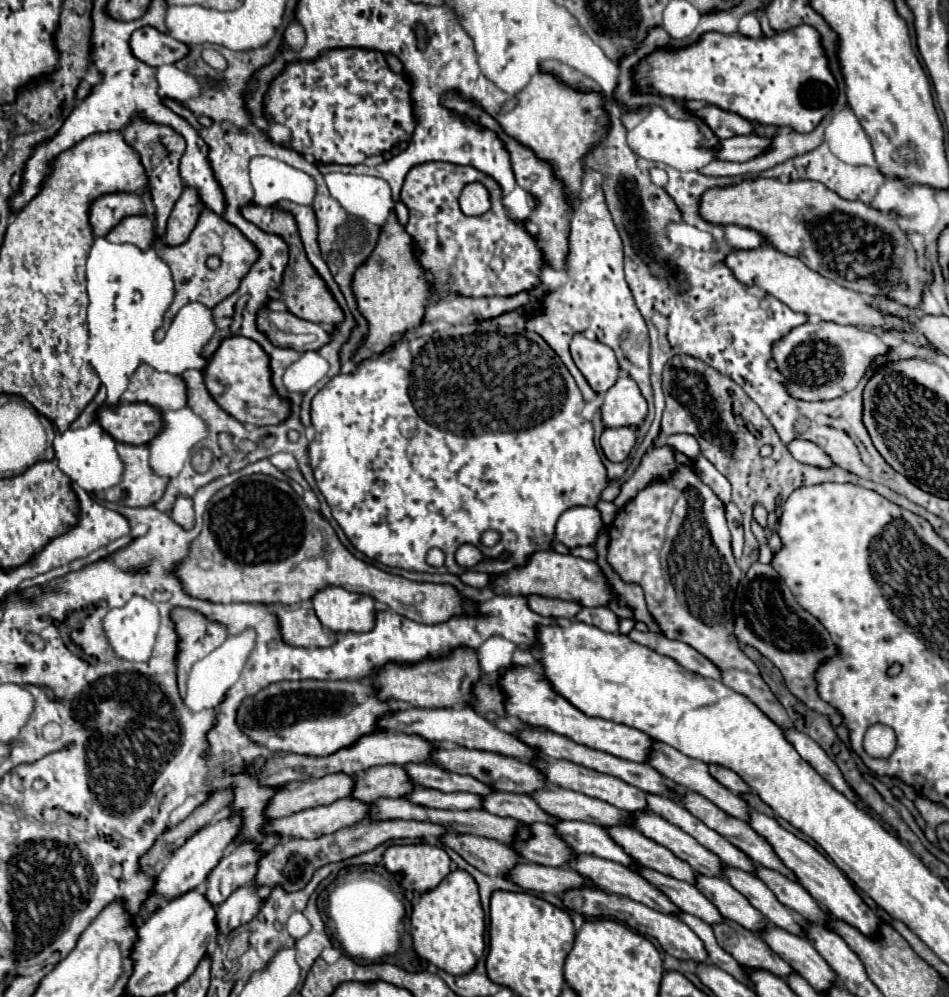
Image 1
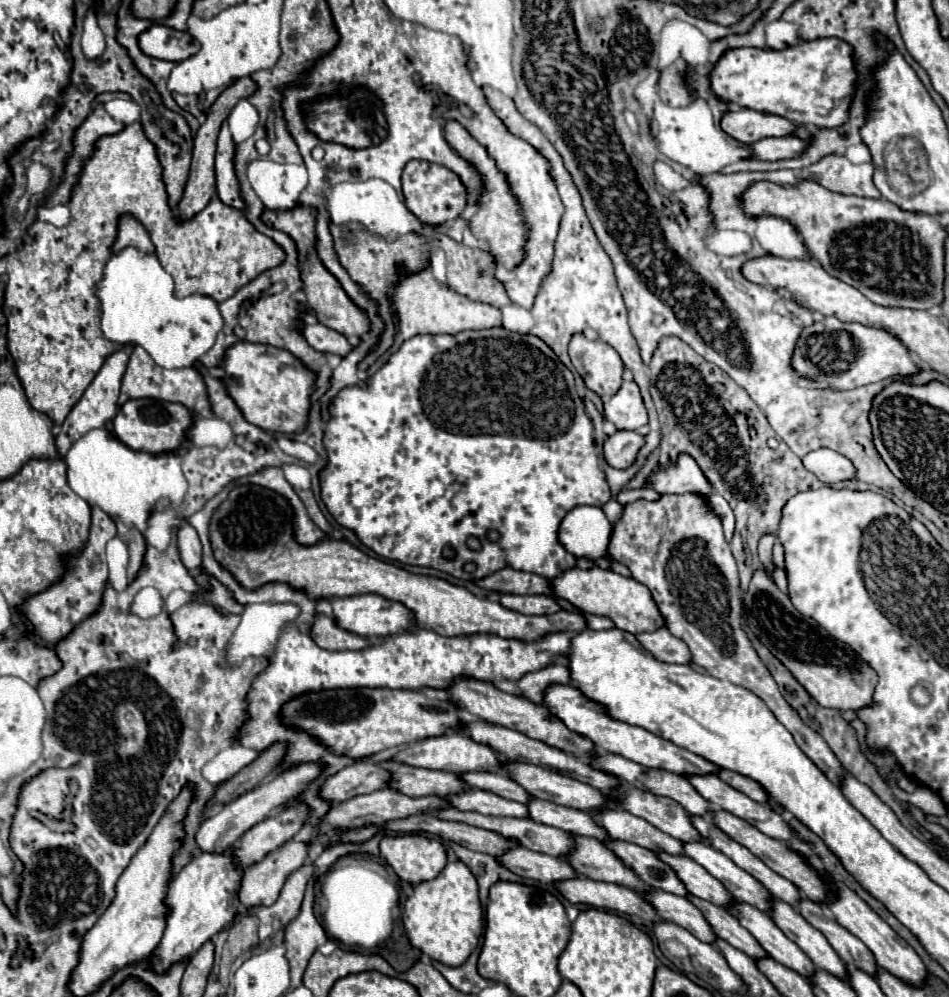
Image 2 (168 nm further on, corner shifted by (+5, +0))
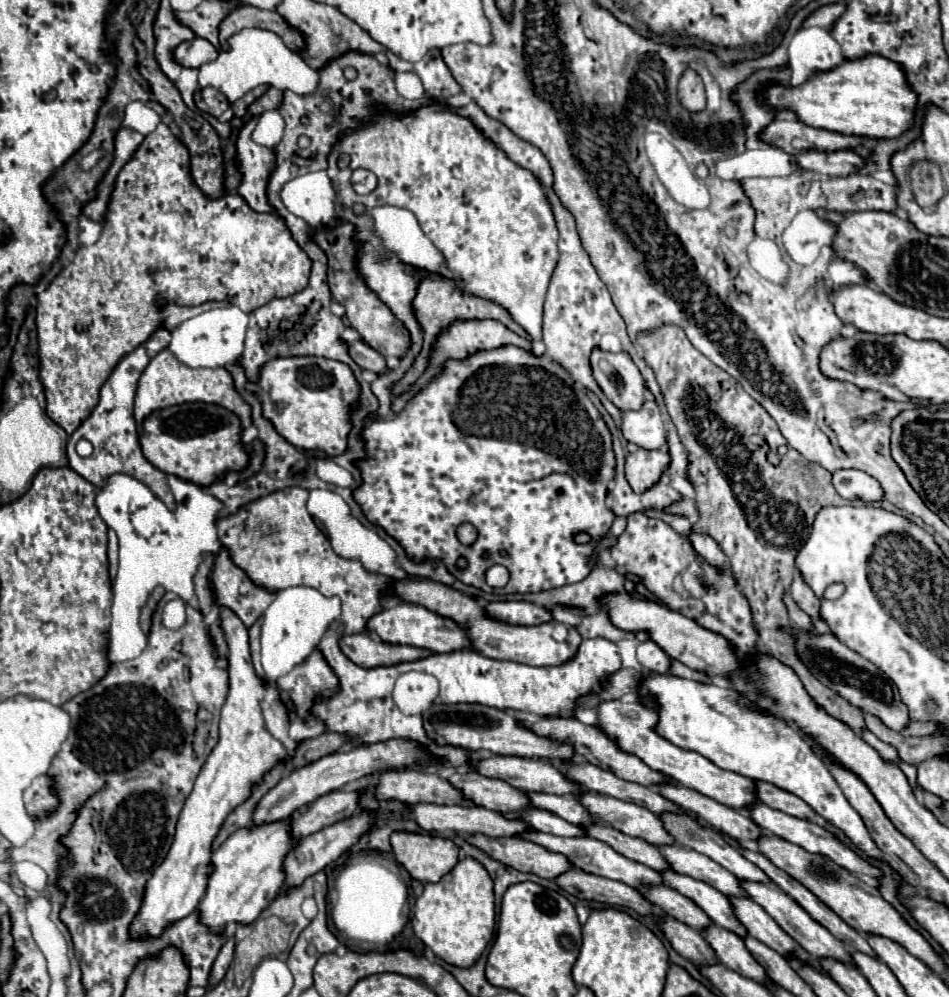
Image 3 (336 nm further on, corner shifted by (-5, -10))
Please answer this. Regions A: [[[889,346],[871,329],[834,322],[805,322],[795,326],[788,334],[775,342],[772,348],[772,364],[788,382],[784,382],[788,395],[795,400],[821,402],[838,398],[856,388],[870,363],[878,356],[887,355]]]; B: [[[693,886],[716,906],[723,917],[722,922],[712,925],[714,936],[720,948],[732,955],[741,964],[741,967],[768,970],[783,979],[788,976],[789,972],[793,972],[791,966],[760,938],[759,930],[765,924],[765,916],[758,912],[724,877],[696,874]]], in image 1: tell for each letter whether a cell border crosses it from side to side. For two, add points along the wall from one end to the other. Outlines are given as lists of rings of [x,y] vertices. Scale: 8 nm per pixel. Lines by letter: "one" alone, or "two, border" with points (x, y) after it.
A: one
B: two, border (723, 918), (733, 919), (737, 923), (758, 933)

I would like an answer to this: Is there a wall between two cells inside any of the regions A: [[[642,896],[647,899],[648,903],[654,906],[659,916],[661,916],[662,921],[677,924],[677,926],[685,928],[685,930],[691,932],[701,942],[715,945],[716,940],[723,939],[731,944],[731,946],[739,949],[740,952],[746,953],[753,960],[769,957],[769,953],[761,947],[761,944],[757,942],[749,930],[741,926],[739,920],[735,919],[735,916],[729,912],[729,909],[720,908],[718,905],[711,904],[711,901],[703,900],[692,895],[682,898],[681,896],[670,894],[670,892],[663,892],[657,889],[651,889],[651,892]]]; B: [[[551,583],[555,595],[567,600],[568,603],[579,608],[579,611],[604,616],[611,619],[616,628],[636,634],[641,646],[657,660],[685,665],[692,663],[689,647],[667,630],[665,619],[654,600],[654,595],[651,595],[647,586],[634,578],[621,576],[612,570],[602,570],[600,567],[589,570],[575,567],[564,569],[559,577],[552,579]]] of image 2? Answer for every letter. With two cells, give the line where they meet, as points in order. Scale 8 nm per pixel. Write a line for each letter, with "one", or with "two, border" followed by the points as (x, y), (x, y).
A: two, border (688, 897), (706, 919), (718, 938)
B: two, border (665, 627), (662, 626), (656, 630), (643, 631), (636, 634)

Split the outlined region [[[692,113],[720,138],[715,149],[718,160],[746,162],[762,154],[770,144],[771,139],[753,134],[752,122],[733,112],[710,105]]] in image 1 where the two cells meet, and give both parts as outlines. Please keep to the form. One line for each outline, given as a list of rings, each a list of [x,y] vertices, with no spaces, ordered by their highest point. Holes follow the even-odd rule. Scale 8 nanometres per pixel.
[[[706,106],[692,112],[693,115],[710,127],[717,138],[720,140],[730,138],[731,136],[747,135],[753,133],[753,123],[748,122],[733,114],[733,112],[726,112],[717,106]]]
[[[747,134],[731,136],[718,142],[715,153],[716,159],[732,162],[746,162],[766,151],[771,139]]]

